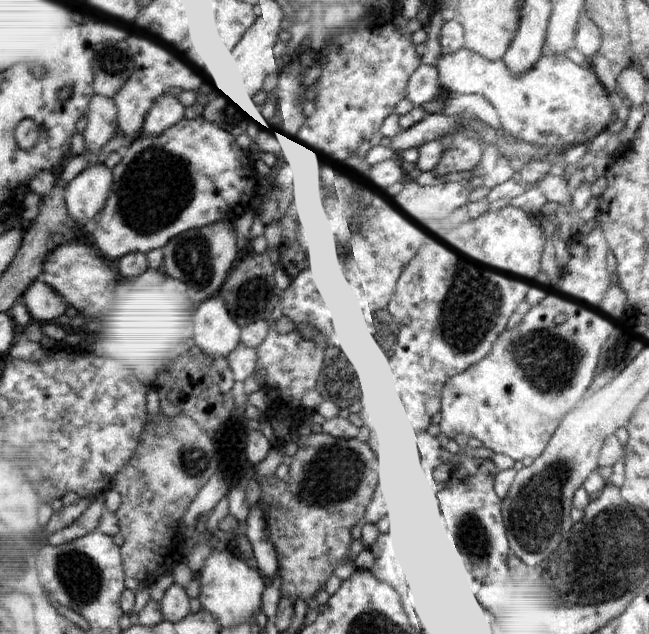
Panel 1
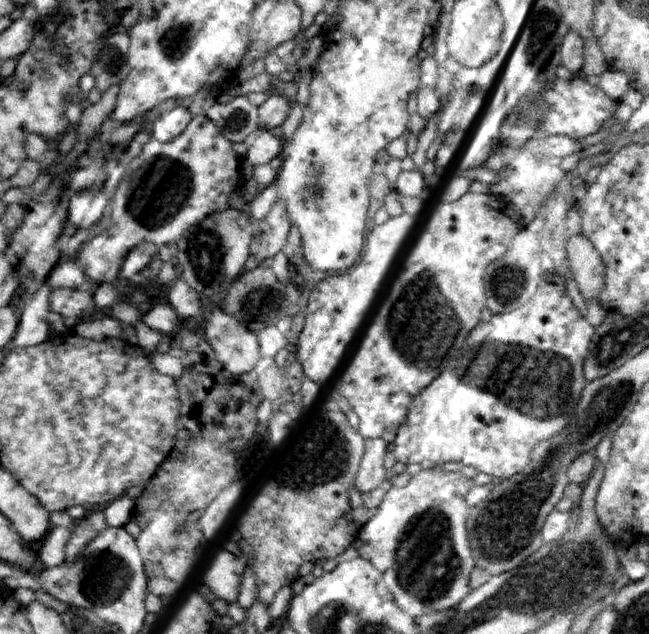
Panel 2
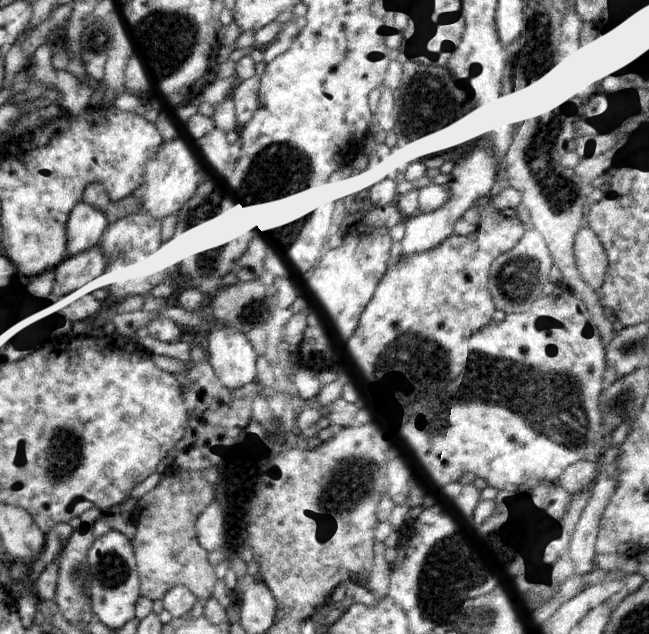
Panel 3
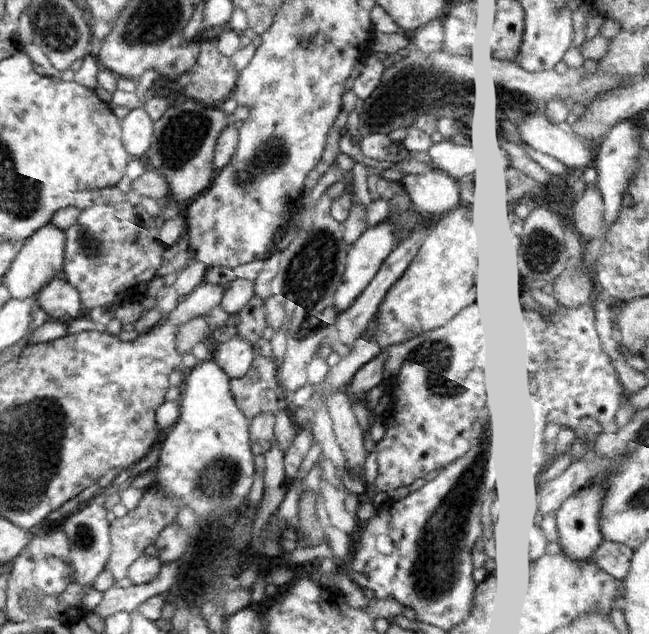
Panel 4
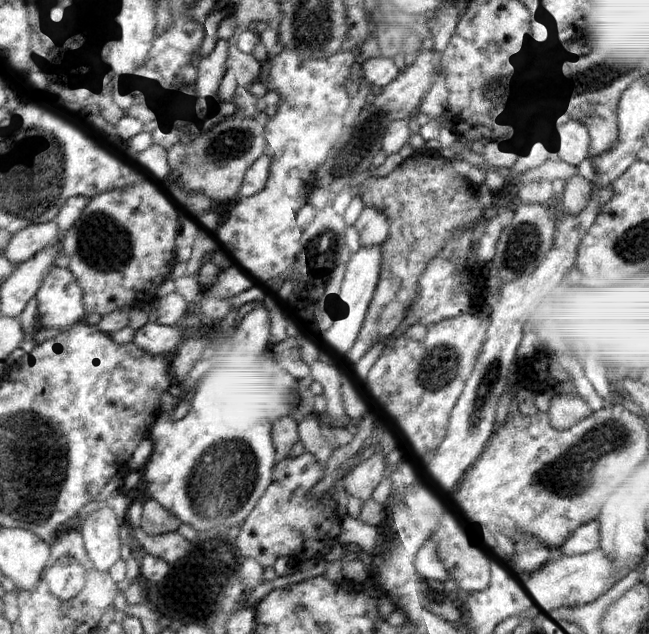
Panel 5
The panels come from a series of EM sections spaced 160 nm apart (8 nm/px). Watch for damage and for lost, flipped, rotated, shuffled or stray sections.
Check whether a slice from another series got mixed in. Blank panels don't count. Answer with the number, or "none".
none

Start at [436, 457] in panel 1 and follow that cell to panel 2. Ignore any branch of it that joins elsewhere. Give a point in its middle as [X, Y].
[372, 474]

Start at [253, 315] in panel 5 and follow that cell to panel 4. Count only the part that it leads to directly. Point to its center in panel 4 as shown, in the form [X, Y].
[236, 356]

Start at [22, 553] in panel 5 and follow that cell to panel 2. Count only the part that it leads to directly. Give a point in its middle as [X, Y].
[27, 512]

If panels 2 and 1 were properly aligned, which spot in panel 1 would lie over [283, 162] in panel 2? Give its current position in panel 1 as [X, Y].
[272, 151]

